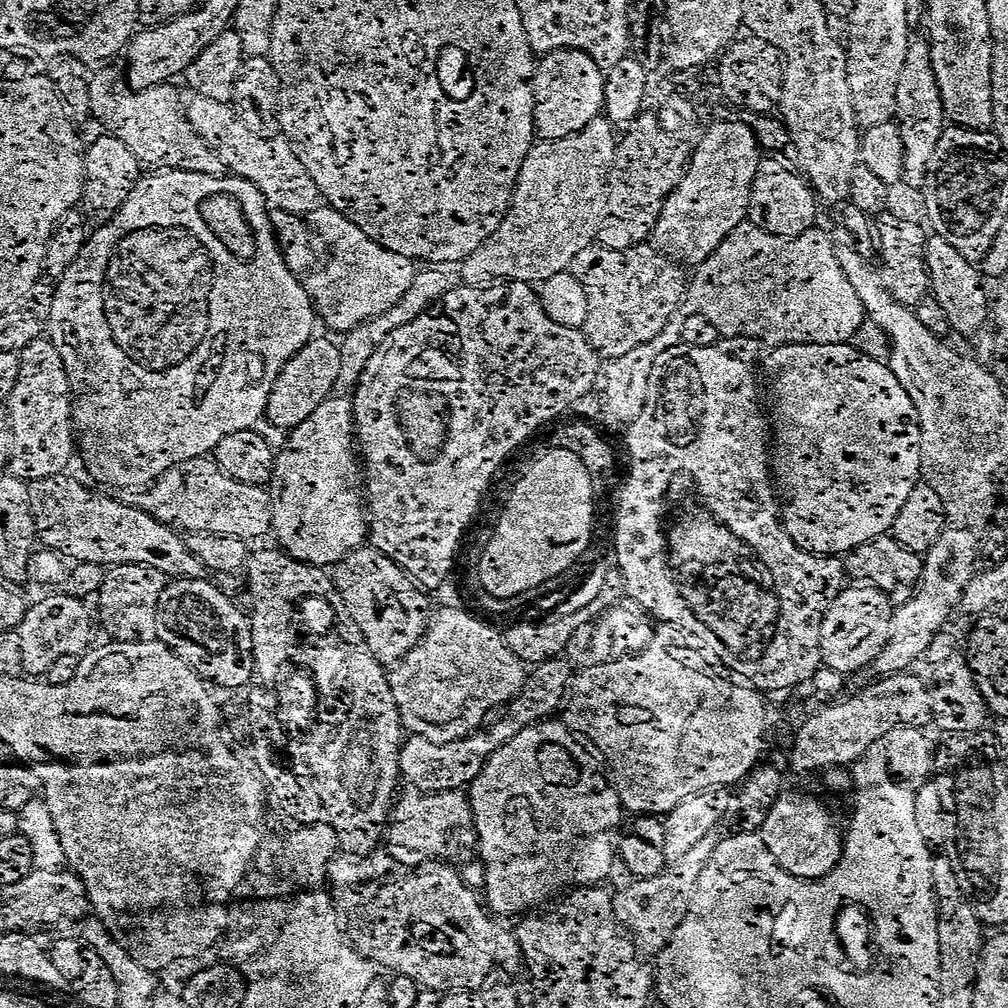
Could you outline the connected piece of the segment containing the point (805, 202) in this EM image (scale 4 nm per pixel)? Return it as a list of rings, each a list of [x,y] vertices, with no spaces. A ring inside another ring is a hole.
[[[761,159],[752,183],[748,207],[748,220],[754,226],[766,230],[766,234],[782,238],[798,238],[811,228],[817,227],[816,204],[818,205],[816,193],[799,171],[791,172],[780,160]]]

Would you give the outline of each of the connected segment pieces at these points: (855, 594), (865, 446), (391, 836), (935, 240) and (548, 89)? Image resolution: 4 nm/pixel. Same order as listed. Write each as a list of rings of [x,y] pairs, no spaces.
[[[871,586],[845,587],[826,610],[822,622],[820,658],[823,667],[845,674],[871,669],[892,636],[893,611],[892,601],[878,589]]]
[[[851,343],[847,344],[831,344],[830,346],[818,346],[817,344],[782,344],[771,349],[772,352],[763,357],[762,360],[762,380],[768,383],[768,392],[766,388],[766,400],[772,403],[772,412],[770,408],[770,428],[774,433],[774,455],[770,460],[770,467],[774,477],[775,487],[778,489],[778,500],[782,505],[782,523],[784,529],[788,531],[788,537],[796,543],[802,550],[812,552],[816,556],[840,556],[853,552],[858,546],[862,546],[871,540],[877,540],[879,536],[887,536],[892,531],[894,522],[898,518],[898,510],[902,510],[902,506],[906,506],[906,498],[910,498],[910,494],[914,494],[916,485],[921,483],[922,473],[922,434],[920,433],[920,425],[916,418],[916,407],[910,398],[910,394],[906,394],[906,390],[902,390],[900,385],[900,377],[893,374],[891,367],[883,360],[875,360],[869,356],[862,356]]]
[[[408,790],[390,812],[390,827],[386,832],[386,840],[393,844],[391,847],[405,848],[408,852],[417,852],[432,862],[456,862],[459,856],[473,855],[477,847],[476,823],[472,813],[472,801],[463,791],[459,792],[418,792]]]
[[[935,234],[928,237],[926,258],[928,277],[932,279],[931,295],[935,296],[938,302],[942,302],[942,310],[946,310],[947,316],[950,317],[953,333],[961,332],[964,336],[972,336],[975,332],[982,331],[987,324],[989,327],[990,292],[988,296],[987,290],[984,289],[986,280],[981,269],[973,261],[962,258],[962,254],[958,254],[958,250],[954,250],[954,246],[946,242],[946,238]]]
[[[564,48],[561,52],[549,52],[536,65],[534,94],[536,95],[536,134],[540,140],[570,138],[578,130],[586,130],[594,118],[601,116],[604,110],[605,69],[600,68],[585,52],[575,52]]]

